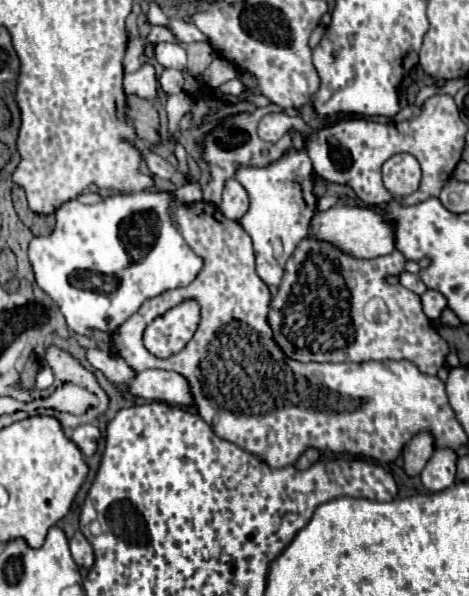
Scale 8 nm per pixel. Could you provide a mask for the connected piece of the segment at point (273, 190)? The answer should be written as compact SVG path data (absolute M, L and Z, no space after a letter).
M304 145L302 149L288 149L278 161L266 167L242 167L234 175L234 179L248 191L250 197L250 209L240 219L240 225L252 237L256 271L268 285L280 285L288 257L292 255L298 241L308 235L310 221L316 213L312 171L312 161Z

